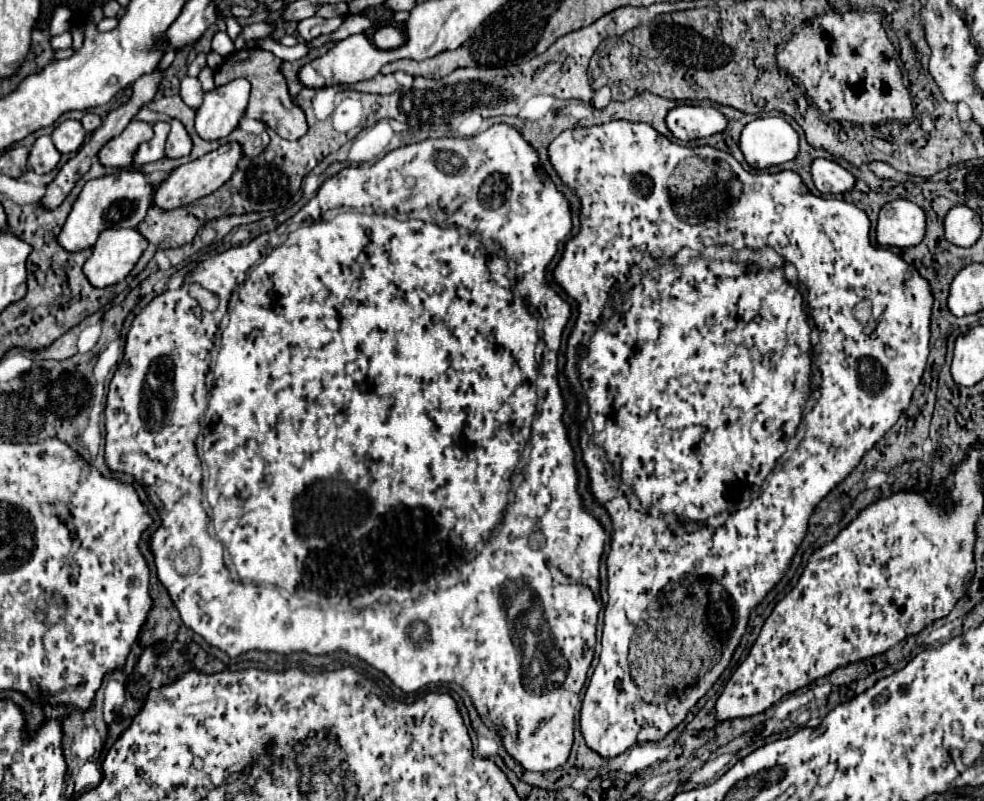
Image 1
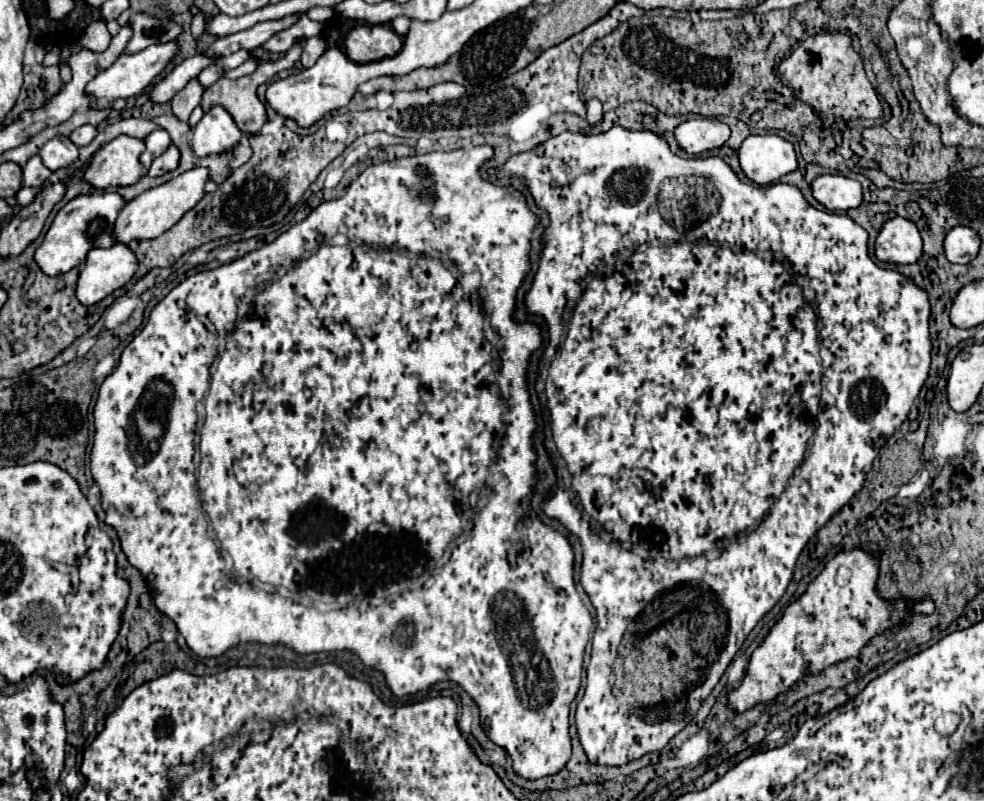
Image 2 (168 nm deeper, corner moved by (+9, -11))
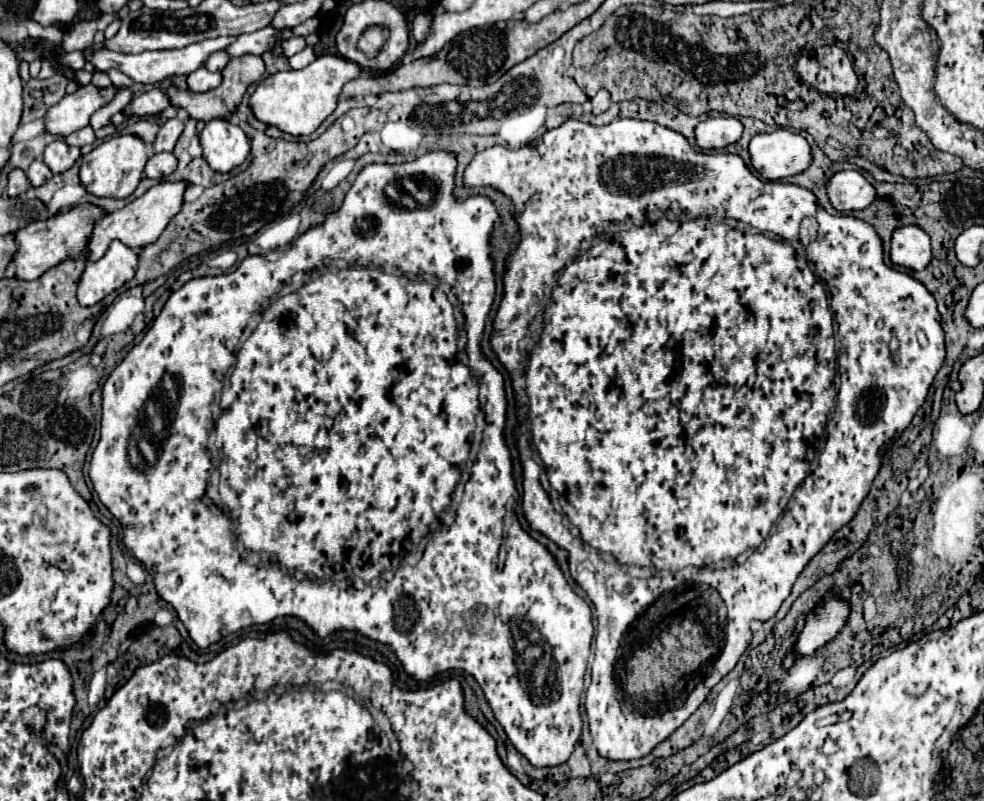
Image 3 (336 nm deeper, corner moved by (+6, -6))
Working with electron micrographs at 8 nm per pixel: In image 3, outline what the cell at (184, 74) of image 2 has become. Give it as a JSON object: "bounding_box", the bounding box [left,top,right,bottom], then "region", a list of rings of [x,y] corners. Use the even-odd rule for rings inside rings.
{"bounding_box":[123,88,169,118],"region":[[[155,88],[151,92],[145,92],[137,98],[133,98],[125,108],[123,108],[123,114],[127,118],[141,118],[141,116],[151,116],[151,114],[157,114],[161,110],[165,110],[169,106],[169,100],[165,96],[163,90]]]}

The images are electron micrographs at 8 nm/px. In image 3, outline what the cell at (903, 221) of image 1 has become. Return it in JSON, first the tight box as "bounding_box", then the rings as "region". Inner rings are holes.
{"bounding_box":[891,226,931,270],"region":[[[903,226],[893,232],[891,262],[909,270],[925,270],[931,262],[931,240],[917,226]]]}

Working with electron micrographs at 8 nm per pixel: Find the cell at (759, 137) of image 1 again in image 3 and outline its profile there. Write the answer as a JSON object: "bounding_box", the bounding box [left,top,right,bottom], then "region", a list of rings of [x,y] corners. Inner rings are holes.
{"bounding_box":[749,128,811,180],"region":[[[779,128],[755,134],[749,142],[753,168],[767,180],[781,180],[801,174],[811,164],[809,142],[791,130]]]}

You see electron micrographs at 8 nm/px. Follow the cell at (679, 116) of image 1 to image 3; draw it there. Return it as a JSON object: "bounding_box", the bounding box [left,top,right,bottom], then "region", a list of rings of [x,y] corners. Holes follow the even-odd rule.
{"bounding_box":[695,116,743,150],"region":[[[715,116],[707,118],[695,128],[697,146],[703,150],[725,148],[735,144],[743,134],[743,124],[733,116]]]}

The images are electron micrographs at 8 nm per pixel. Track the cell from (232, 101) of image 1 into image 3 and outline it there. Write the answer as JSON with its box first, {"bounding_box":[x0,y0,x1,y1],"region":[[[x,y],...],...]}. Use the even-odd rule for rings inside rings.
{"bounding_box":[199,118,251,174],"region":[[[223,118],[207,122],[203,132],[199,134],[199,140],[203,146],[203,158],[207,160],[211,170],[221,174],[243,164],[251,152],[247,134],[239,126]]]}

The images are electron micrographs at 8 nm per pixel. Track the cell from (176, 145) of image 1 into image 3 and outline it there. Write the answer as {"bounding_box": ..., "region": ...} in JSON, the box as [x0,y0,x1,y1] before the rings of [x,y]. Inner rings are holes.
{"bounding_box":[145,152,177,178],"region":[[[163,152],[163,154],[155,154],[147,166],[145,166],[145,176],[147,178],[165,178],[169,176],[173,170],[177,168],[177,158],[171,152]]]}

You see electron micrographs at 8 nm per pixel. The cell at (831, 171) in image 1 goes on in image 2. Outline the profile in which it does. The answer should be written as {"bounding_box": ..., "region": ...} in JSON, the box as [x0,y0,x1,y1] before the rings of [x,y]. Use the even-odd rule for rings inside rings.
{"bounding_box":[812,175,862,211],"region":[[[820,175],[812,181],[812,195],[830,211],[846,211],[862,203],[862,187],[842,175]]]}

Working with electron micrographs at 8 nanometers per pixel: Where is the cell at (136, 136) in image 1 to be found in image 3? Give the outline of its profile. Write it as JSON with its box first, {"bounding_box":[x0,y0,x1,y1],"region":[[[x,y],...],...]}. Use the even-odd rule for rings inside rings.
{"bounding_box":[79,134,147,198],"region":[[[131,134],[115,136],[101,142],[93,152],[85,154],[81,160],[83,162],[81,162],[79,178],[81,178],[81,186],[89,194],[97,198],[127,198],[143,178],[143,168],[147,162],[147,144]]]}

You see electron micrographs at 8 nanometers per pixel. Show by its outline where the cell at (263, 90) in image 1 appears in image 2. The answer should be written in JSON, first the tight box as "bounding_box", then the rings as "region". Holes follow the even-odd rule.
{"bounding_box":[202,41,304,135],"region":[[[298,41],[292,49],[290,49],[290,55],[284,55],[280,57],[278,61],[274,63],[260,63],[258,69],[252,73],[252,75],[246,75],[246,77],[240,77],[240,79],[226,79],[226,77],[220,77],[214,85],[210,85],[204,95],[202,95],[202,109],[208,111],[210,107],[214,105],[224,105],[228,109],[228,113],[234,117],[236,125],[246,133],[246,135],[254,135],[254,133],[260,133],[260,127],[268,121],[268,115],[266,115],[266,105],[258,99],[258,85],[266,83],[268,79],[272,79],[278,71],[284,71],[284,69],[292,69],[292,65],[300,59],[300,53],[302,53],[302,47],[304,47],[304,41]]]}

